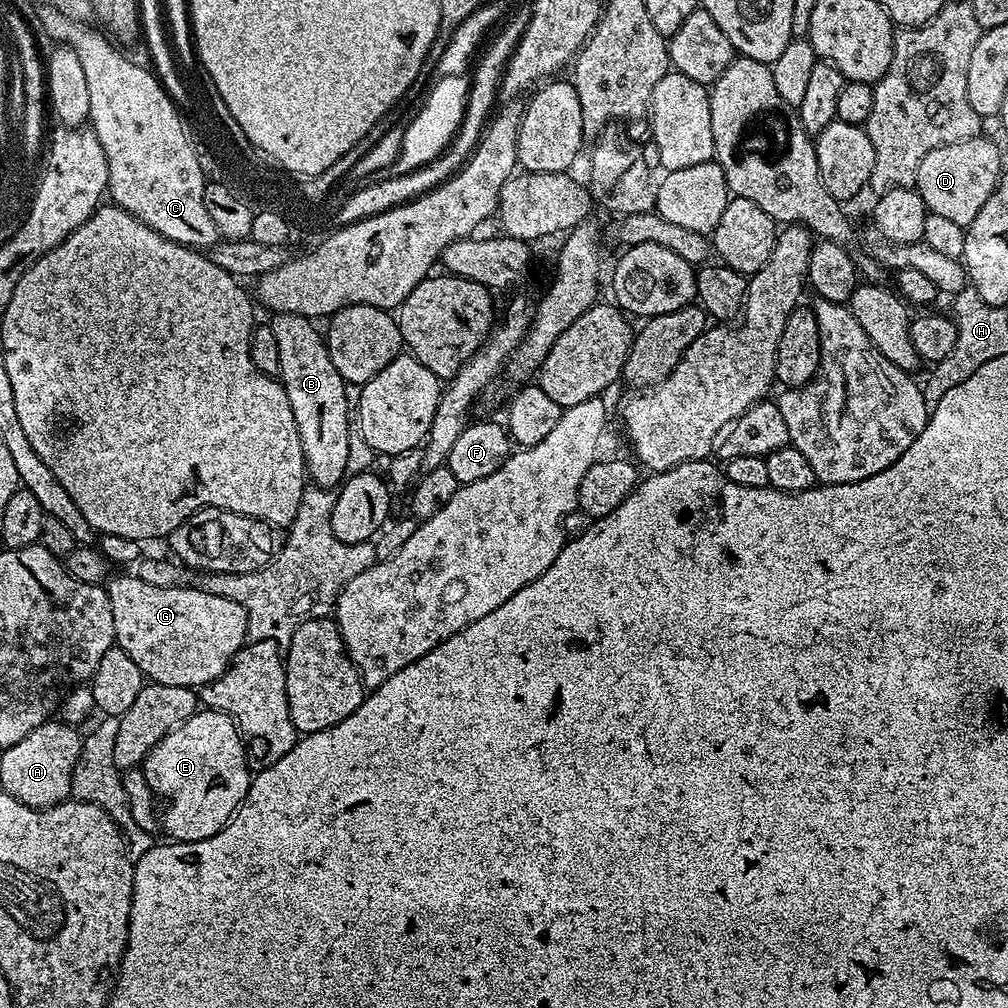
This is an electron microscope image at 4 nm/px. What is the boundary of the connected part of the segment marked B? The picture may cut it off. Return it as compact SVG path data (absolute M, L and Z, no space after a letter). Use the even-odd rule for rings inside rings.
M281 312L271 317L274 339L278 341L278 377L286 390L286 398L290 398L290 406L294 410L294 422L298 422L298 438L302 442L304 455L304 471L307 479L319 488L335 489L349 475L346 470L346 458L350 454L349 433L350 404L348 408L348 392L346 381L338 370L334 370L334 362L330 362L330 354L325 337L315 328L313 321L307 316L286 314Z

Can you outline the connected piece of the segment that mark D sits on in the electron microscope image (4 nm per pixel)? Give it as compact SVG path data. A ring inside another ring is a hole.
M981 134L962 142L938 146L938 150L930 150L918 166L915 189L924 207L949 222L958 222L958 226L965 229L978 218L978 210L986 206L986 198L994 194L1002 175L1000 148L986 136Z

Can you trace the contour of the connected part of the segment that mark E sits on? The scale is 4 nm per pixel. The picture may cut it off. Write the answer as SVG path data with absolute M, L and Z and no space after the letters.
M197 710L186 722L166 734L154 746L154 750L150 750L142 767L146 782L150 782L150 790L154 790L156 797L163 803L164 800L168 803L168 813L162 816L163 831L168 831L172 835L169 837L181 844L205 840L221 832L228 825L228 819L235 814L238 805L246 798L253 778L235 720L224 712L211 710Z

